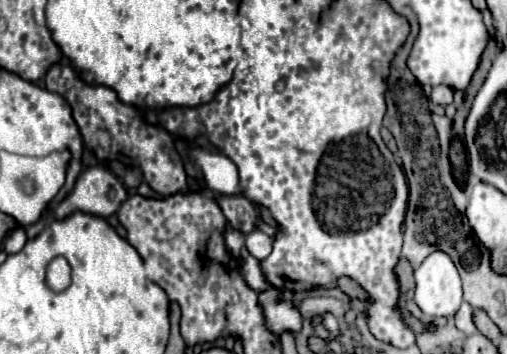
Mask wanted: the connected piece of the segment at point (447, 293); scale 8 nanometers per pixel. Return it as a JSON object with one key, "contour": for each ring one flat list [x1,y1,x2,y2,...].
{"contour":[[433,252,415,270,415,304,427,316,451,318,461,306,461,278,445,252]]}

